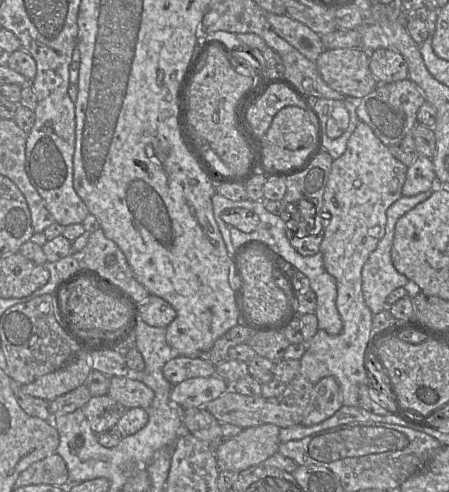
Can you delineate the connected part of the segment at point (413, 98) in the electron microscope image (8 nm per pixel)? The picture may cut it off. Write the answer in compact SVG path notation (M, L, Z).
M409 78L388 84L379 84L371 93L356 101L358 119L367 124L379 140L392 146L411 134L417 122L417 113L426 99Z

